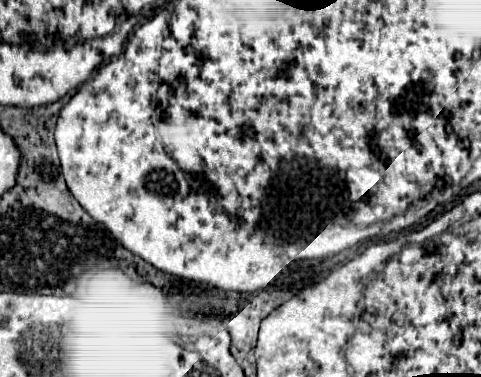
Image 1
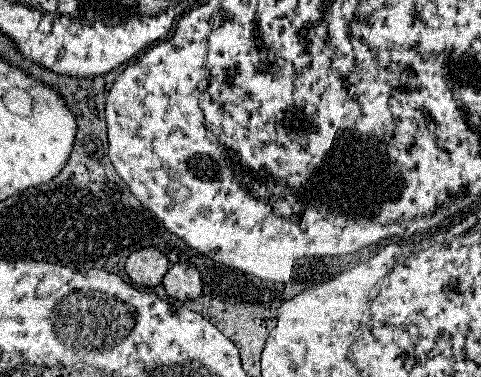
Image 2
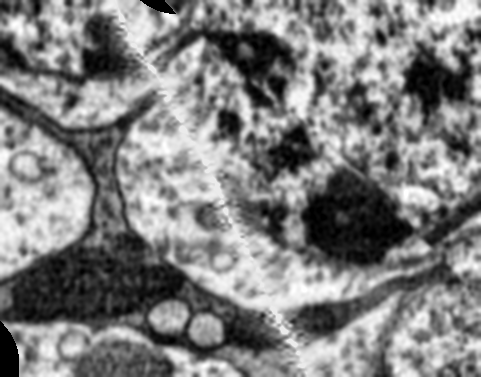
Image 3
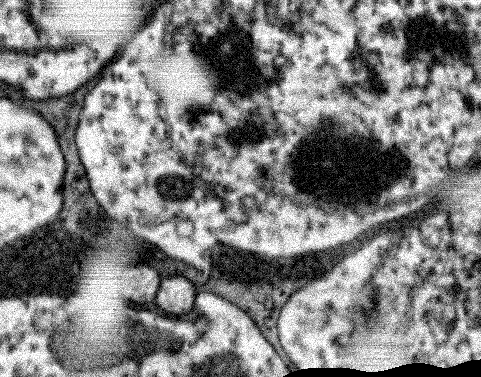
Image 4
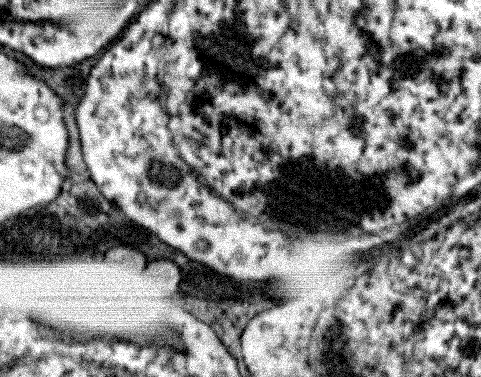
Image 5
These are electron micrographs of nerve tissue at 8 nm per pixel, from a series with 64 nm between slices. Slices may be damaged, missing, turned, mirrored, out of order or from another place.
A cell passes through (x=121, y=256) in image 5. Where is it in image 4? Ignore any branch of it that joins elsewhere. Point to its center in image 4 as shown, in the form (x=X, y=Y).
(x=139, y=284)

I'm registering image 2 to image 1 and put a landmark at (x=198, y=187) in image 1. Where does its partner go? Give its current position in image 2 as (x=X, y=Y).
(x=242, y=173)

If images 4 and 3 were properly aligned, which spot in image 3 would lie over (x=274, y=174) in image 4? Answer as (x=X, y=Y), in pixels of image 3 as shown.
(x=288, y=226)

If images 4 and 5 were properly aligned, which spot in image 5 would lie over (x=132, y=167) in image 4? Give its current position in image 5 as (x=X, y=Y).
(x=126, y=149)

